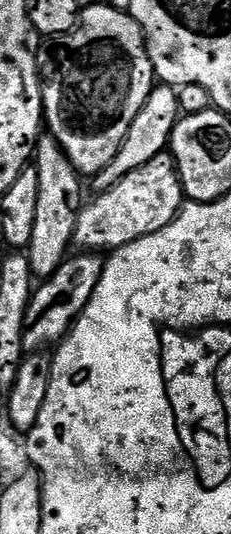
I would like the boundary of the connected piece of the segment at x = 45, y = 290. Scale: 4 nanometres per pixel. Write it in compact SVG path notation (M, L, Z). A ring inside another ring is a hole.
M75 252L67 256L53 275L45 278L35 288L28 303L28 311L24 315L22 347L26 353L49 350L49 345L57 346L70 332L70 328L82 314L84 307L88 307L88 299L92 299L92 291L96 291L96 283L100 283L103 264L103 258L97 252Z

